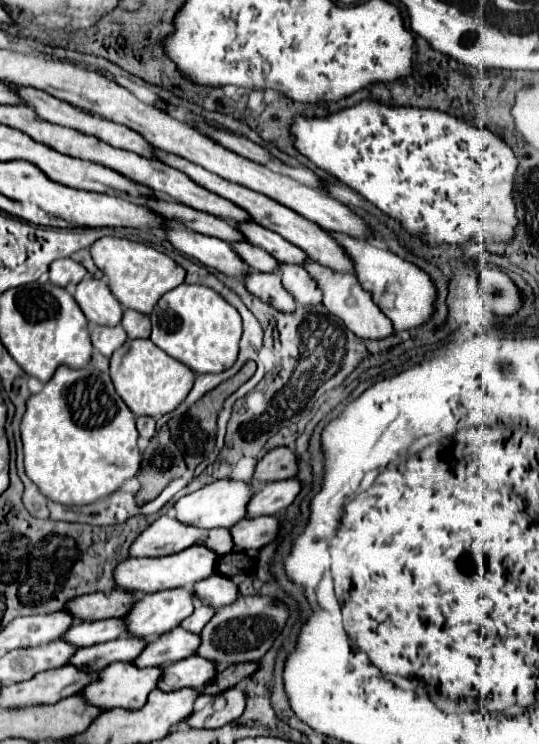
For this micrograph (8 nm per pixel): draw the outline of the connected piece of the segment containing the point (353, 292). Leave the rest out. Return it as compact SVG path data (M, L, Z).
M310 260L310 264L306 264L306 270L310 272L310 276L314 276L318 286L322 288L322 294L324 294L322 302L324 302L326 310L334 312L334 316L338 316L358 338L382 340L382 338L388 338L388 336L392 336L396 332L390 318L386 320L382 310L378 310L378 306L370 300L370 294L358 284L358 280L354 276L336 274L330 268L322 268L316 260Z

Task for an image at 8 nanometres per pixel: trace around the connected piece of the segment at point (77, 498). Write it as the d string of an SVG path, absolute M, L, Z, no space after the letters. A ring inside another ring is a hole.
M60 366L52 380L48 380L44 384L44 390L38 394L32 394L28 404L26 404L26 414L22 418L22 444L24 444L24 466L26 466L26 474L30 476L30 480L34 480L34 484L38 484L38 488L42 488L42 494L58 504L64 506L82 506L82 504L90 504L96 502L112 492L116 492L124 480L134 478L138 468L140 468L140 460L142 454L138 450L138 430L136 430L136 416L130 412L130 408L124 404L124 400L120 400L120 396L116 394L110 376L106 372L98 372L94 368L80 368L80 370L72 370L68 366Z

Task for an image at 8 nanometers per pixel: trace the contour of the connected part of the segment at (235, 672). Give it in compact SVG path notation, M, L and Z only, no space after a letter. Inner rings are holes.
M246 662L246 664L232 664L226 670L218 674L218 692L224 692L226 688L232 688L240 684L244 678L252 676L258 670L258 662Z

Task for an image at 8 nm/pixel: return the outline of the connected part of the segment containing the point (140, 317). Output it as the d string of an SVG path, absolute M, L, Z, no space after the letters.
M126 308L124 318L122 318L122 326L126 328L128 338L150 338L150 330L152 330L150 316L146 316L142 312Z

